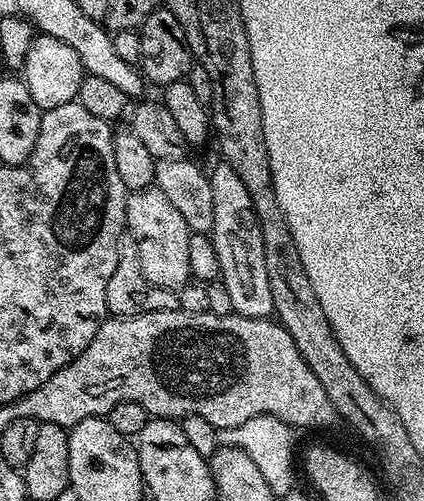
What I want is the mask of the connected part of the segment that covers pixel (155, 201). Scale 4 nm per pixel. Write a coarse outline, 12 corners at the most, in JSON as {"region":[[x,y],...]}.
{"region":[[154,185],[133,191],[124,222],[146,281],[192,279],[193,232]]}

